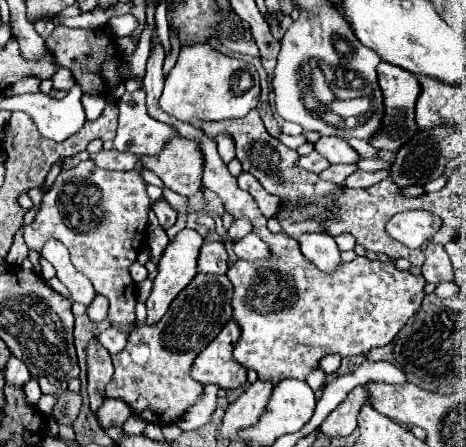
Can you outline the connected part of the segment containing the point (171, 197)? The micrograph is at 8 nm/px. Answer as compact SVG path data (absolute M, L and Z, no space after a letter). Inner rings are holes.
M164 187L163 188L163 197L170 203L170 205L175 209L177 212L177 222L167 229L166 233L169 238L169 242L174 239L174 237L182 231L186 227L186 221L187 221L187 205L188 205L188 197L183 197L173 191L171 191L169 188Z

